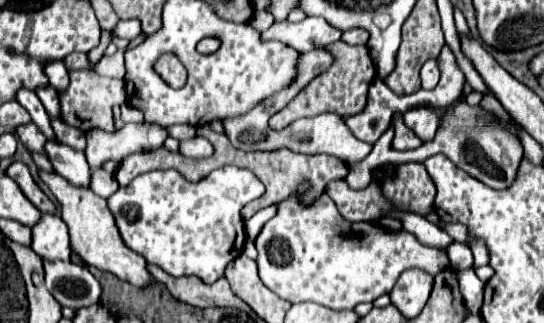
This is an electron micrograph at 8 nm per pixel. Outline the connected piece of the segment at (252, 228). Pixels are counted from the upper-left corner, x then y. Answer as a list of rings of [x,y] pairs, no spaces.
[[[271,205],[271,207],[267,207],[267,209],[261,209],[259,213],[255,213],[251,219],[247,219],[245,221],[245,231],[247,231],[247,237],[249,239],[255,239],[257,235],[259,235],[259,231],[261,231],[261,227],[273,217],[277,213],[277,207],[275,205]]]

